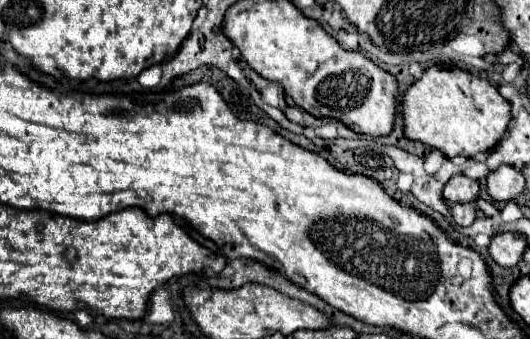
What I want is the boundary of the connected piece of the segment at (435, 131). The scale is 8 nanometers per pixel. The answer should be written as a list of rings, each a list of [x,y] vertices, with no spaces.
[[[434,65],[428,67],[420,79],[414,79],[404,93],[402,117],[406,139],[438,149],[450,159],[458,155],[474,157],[476,153],[488,153],[502,139],[510,121],[510,103],[490,81],[480,79],[456,65]]]

